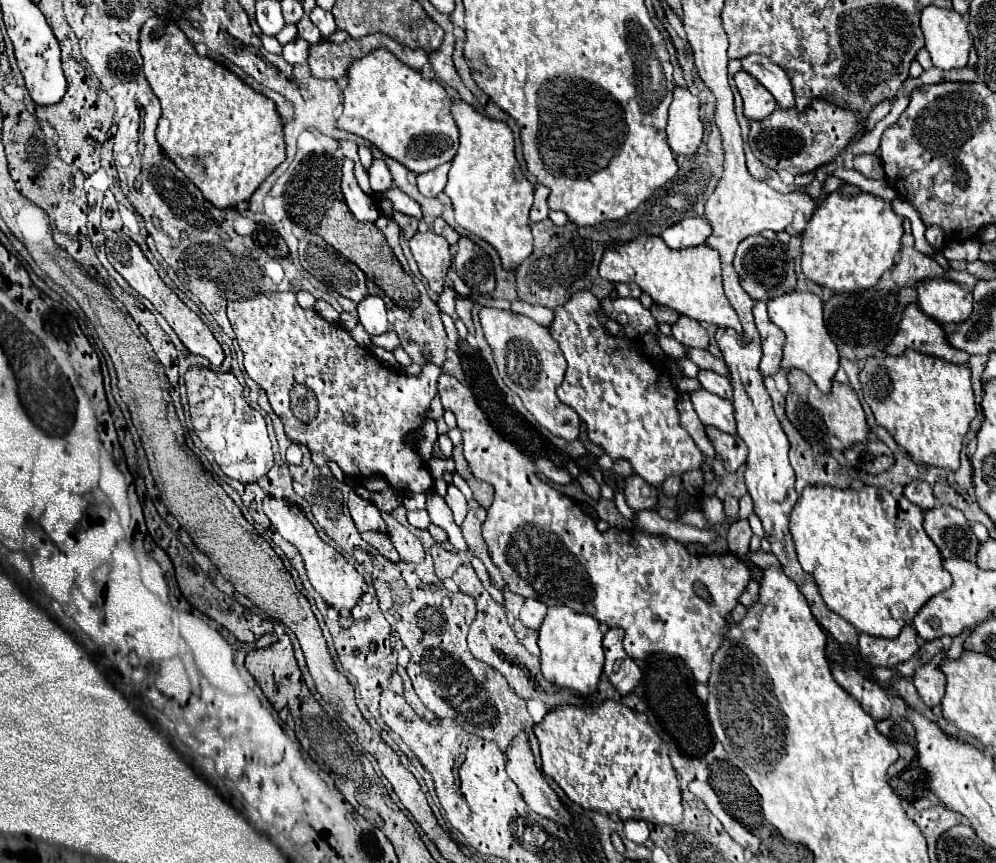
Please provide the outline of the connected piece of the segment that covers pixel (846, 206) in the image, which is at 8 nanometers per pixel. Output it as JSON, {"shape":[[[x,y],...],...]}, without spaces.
{"shape":[[[846,185],[842,191],[830,193],[820,205],[818,211],[814,211],[812,219],[808,221],[804,233],[802,233],[802,273],[822,285],[832,289],[834,293],[858,293],[864,289],[872,289],[878,285],[878,281],[882,279],[884,273],[892,271],[894,263],[896,263],[896,255],[902,247],[900,243],[902,239],[902,219],[892,211],[890,203],[886,203],[880,197],[874,197],[870,193],[860,191],[854,185]]]}

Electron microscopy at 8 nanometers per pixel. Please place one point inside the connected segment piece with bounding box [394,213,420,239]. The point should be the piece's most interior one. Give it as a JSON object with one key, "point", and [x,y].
{"point":[409,225]}

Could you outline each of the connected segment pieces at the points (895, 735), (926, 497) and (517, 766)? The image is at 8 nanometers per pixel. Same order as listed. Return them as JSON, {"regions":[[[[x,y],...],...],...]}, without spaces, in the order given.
{"regions":[[[[888,717],[884,721],[878,721],[878,731],[900,745],[900,759],[888,769],[888,775],[894,777],[916,757],[916,753],[914,753],[916,751],[914,749],[914,745],[916,745],[914,725],[904,717]]],[[[912,481],[910,485],[904,487],[904,495],[918,505],[922,511],[928,511],[934,507],[934,495],[932,495],[932,487],[926,481]]],[[[518,735],[518,739],[514,739],[512,745],[508,747],[508,765],[506,765],[508,769],[506,771],[510,779],[518,785],[526,805],[534,813],[546,819],[552,819],[560,827],[574,825],[572,813],[562,805],[556,791],[546,783],[546,779],[536,769],[534,757],[528,745],[530,743],[526,735]]]]}

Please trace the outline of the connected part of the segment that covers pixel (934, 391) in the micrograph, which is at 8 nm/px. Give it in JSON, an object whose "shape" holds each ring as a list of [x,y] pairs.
{"shape":[[[914,349],[894,357],[866,359],[860,371],[862,395],[876,423],[906,449],[914,463],[942,469],[960,467],[960,449],[972,419],[978,415],[968,365],[954,365]]]}

